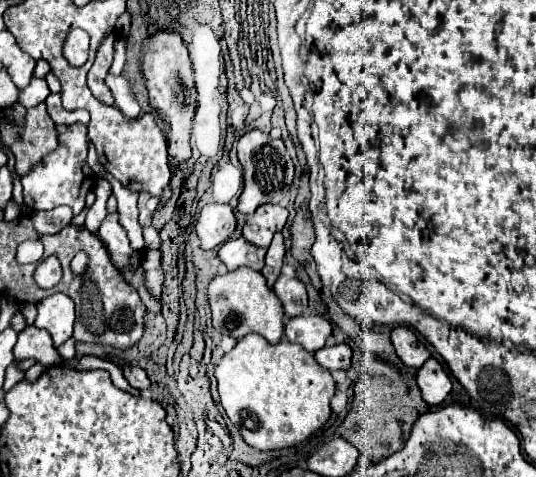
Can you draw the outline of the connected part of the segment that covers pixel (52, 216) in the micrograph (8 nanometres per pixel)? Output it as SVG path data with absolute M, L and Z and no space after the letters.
M57 207L51 211L39 211L39 213L31 215L31 221L33 221L39 237L59 233L65 225L69 225L71 219L73 219L73 213L69 207Z

